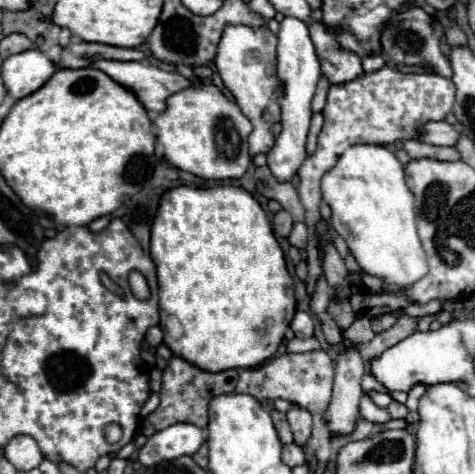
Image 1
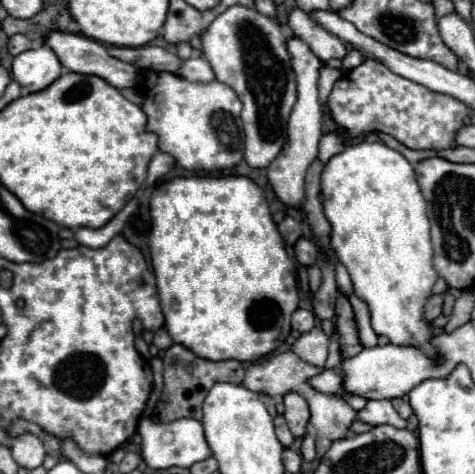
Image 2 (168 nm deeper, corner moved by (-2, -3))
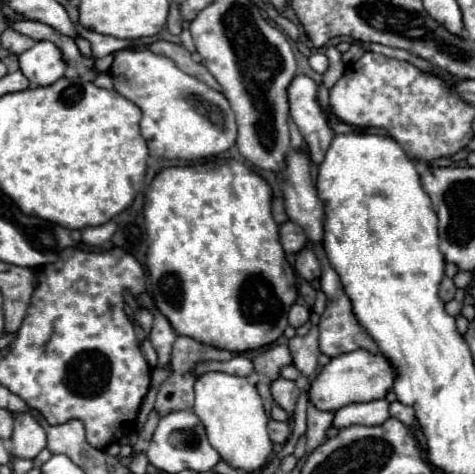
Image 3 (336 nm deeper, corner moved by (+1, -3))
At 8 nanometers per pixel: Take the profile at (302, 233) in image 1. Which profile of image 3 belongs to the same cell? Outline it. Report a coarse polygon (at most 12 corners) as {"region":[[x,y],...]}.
{"region":[[310,249],[296,255],[296,271],[302,279],[320,279],[320,263]]}

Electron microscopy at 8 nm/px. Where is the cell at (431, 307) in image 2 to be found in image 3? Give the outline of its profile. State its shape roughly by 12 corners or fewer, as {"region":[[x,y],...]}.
{"region":[[444,277],[440,297],[444,303],[454,299],[454,281]]}

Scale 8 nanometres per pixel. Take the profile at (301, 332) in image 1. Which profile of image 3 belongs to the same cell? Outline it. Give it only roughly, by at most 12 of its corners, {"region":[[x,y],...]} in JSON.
{"region":[[298,305],[290,307],[288,323],[300,327],[310,317],[308,307]]}

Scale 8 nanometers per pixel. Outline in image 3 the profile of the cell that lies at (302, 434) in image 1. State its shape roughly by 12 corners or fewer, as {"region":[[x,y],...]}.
{"region":[[284,377],[272,381],[274,401],[292,415],[300,389]]}

